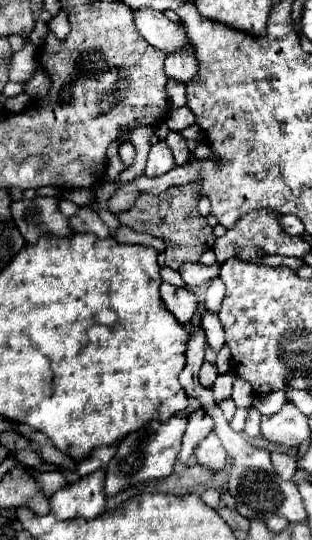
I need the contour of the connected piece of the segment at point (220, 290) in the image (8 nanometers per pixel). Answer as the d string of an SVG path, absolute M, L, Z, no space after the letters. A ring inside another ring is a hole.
M215 278L209 288L207 288L207 294L205 294L205 308L213 314L217 314L219 306L221 306L221 300L223 300L223 294L225 294L225 288L223 288L223 282L219 278Z

